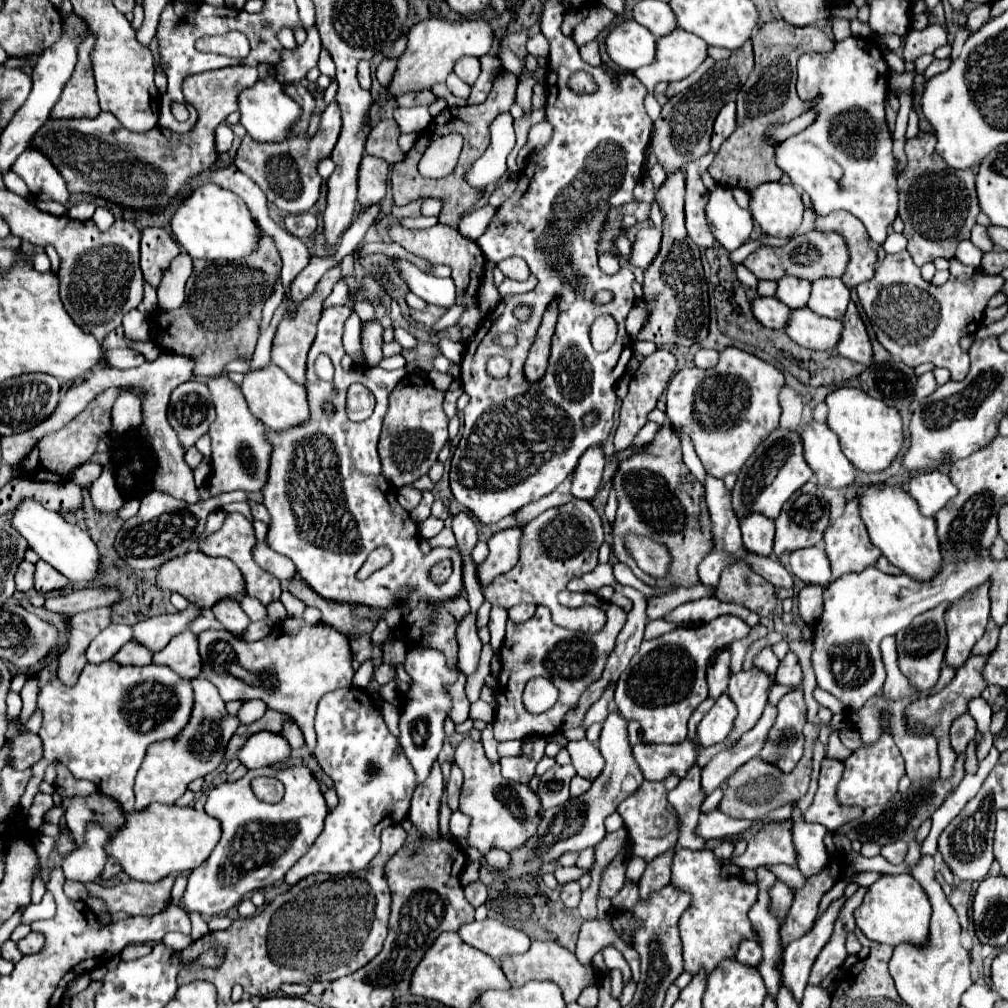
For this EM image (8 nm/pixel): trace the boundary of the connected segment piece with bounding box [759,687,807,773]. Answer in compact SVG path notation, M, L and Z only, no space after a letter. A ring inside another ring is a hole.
M801 687L789 691L777 703L779 715L769 733L769 741L761 749L759 757L771 761L785 773L789 773L803 755L803 725L807 721L807 705Z

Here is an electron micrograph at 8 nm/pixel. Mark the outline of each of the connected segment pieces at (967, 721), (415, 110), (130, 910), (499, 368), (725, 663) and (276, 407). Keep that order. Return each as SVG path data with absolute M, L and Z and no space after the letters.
M963 713L953 721L953 725L949 729L949 741L951 741L951 747L957 755L965 753L967 743L975 737L975 731L977 731L977 727L975 727L975 721L969 713Z
M411 107L411 109L395 109L395 121L401 127L401 133L423 131L431 123L431 115L427 107Z
M165 877L157 883L141 883L141 881L129 881L119 883L115 887L105 887L101 883L87 883L87 891L93 897L99 897L107 903L109 913L123 911L127 915L155 915L161 913L171 897L175 877Z
M493 355L487 361L487 373L493 377L505 377L509 373L509 367L511 367L511 361L501 355Z
M723 649L707 667L707 683L709 683L709 695L719 697L727 689L727 677L731 675L729 671L729 661L731 653L729 649Z
M269 365L267 369L249 371L241 383L243 395L247 399L247 405L255 417L259 417L269 431L287 431L291 427L303 425L309 419L309 403L307 403L307 389L301 385L295 385L291 377L283 373L277 365Z

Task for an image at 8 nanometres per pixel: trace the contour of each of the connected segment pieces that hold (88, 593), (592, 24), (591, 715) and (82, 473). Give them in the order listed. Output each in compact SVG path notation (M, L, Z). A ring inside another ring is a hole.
M81 589L71 591L67 595L47 595L45 597L45 609L53 613L65 613L75 615L79 611L87 611L93 607L105 607L109 603L115 603L119 599L119 593L115 589Z
M597 5L593 9L589 9L589 15L583 23L579 23L573 31L573 39L577 45L585 45L589 41L593 41L603 29L607 29L615 19L615 13L603 5Z
M613 685L605 691L605 695L587 711L587 715L585 715L585 721L583 721L583 725L581 727L589 727L589 725L593 725L593 723L603 723L605 719L607 719L607 705L609 705L609 701L611 701L611 697L613 697Z
M85 463L85 465L81 465L81 467L77 467L73 471L73 481L79 483L81 487L91 485L93 481L97 481L101 471L103 471L103 465L99 465L99 463Z

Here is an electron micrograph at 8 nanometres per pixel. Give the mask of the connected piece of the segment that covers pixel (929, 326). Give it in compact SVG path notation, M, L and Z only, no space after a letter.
M907 251L887 255L877 267L873 279L857 287L859 301L871 319L879 343L905 365L933 363L951 371L951 379L961 381L969 371L969 355L961 351L959 339L975 333L981 325L987 301L1003 287L999 275L985 275L975 267L963 265L951 257L951 277L945 285L925 281L919 267Z

